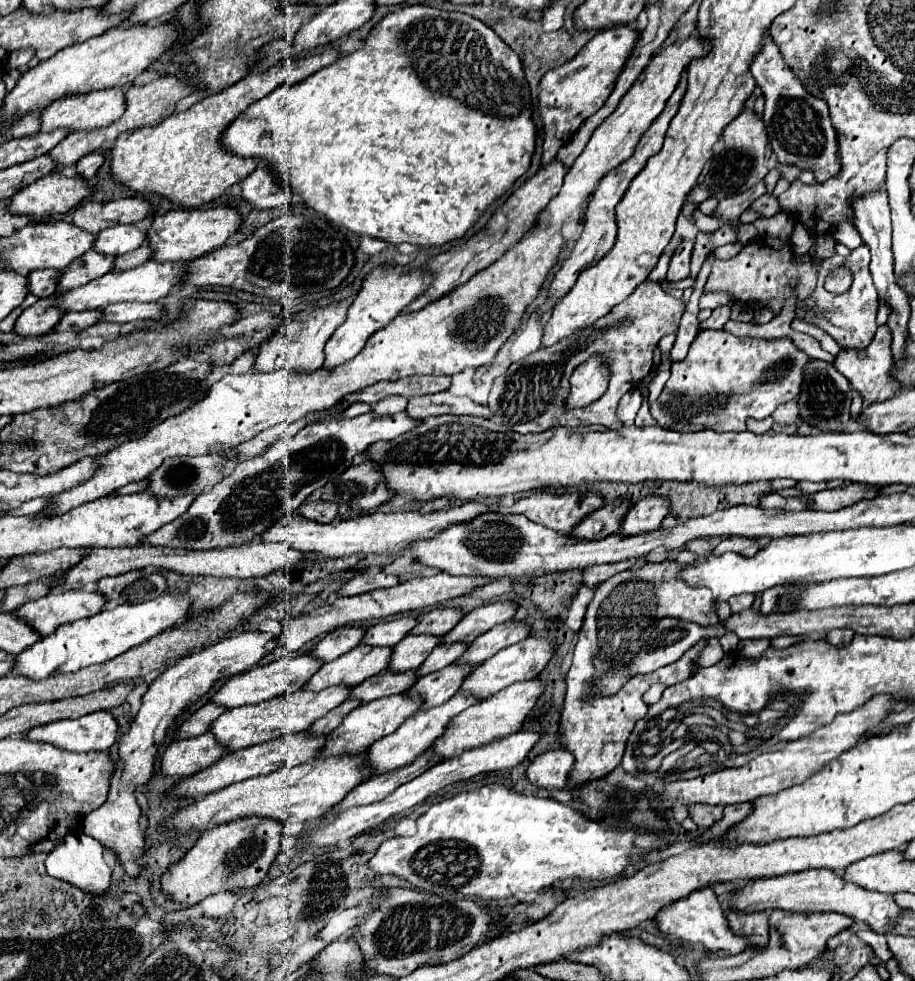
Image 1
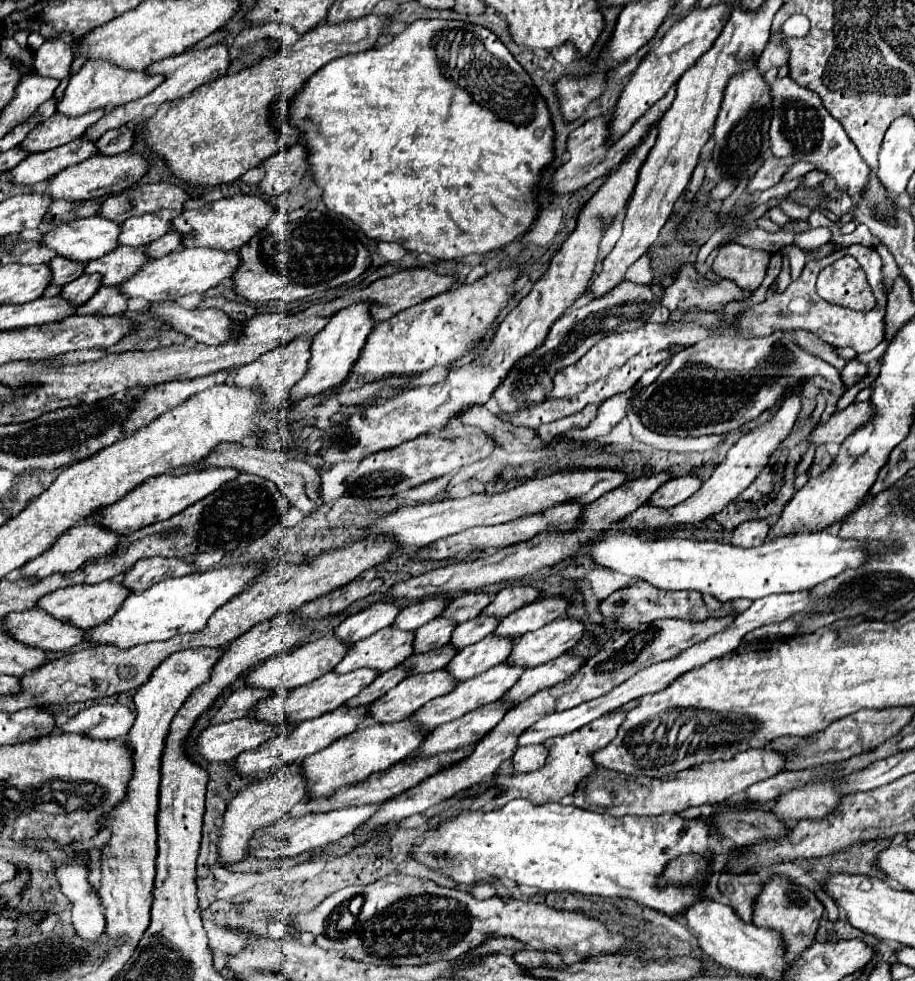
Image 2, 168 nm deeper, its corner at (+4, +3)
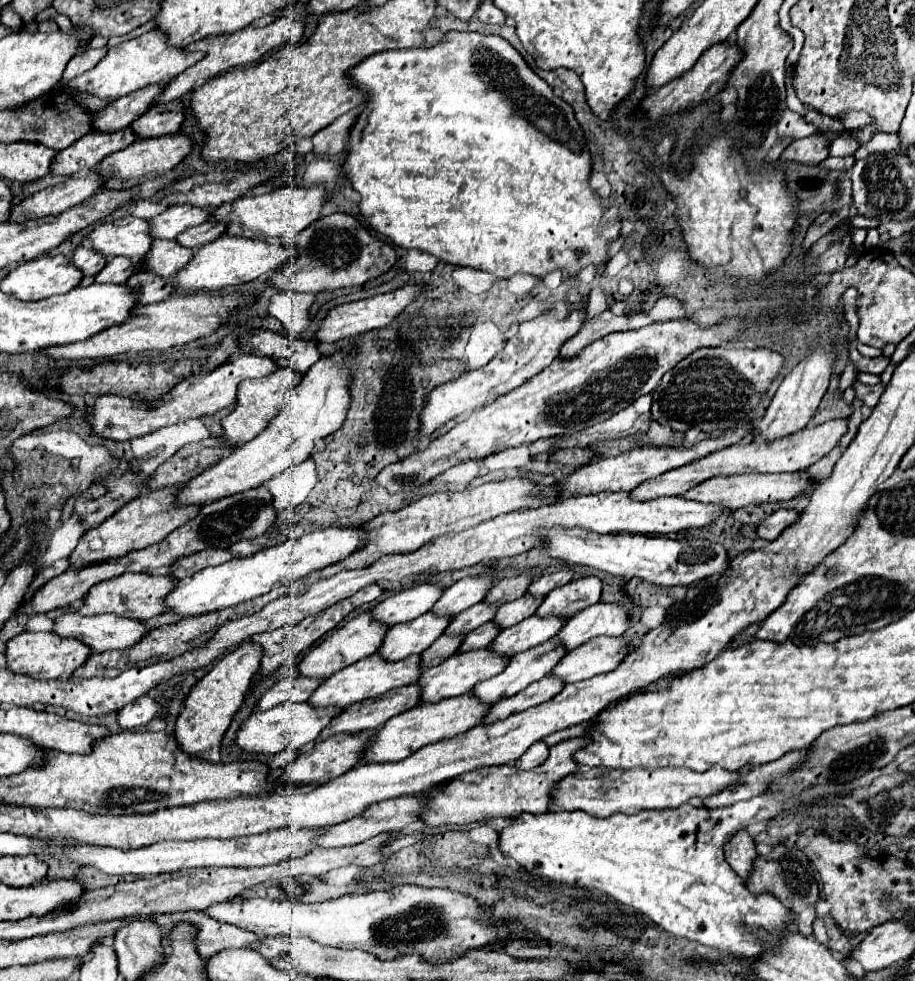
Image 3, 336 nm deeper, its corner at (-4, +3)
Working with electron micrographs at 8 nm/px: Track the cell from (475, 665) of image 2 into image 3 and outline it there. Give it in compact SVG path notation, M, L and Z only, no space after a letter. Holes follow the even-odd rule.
M531 615L521 623L503 629L489 647L497 653L513 657L539 643L545 643L547 639L557 635L557 631L561 631L563 625L565 625L565 619L553 619L553 615L551 617Z

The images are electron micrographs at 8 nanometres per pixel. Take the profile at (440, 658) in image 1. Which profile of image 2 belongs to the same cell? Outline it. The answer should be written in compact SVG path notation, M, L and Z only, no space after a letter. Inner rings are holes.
M475 617L471 621L465 621L453 629L451 645L457 647L457 651L463 647L469 647L469 645L485 639L489 633L493 633L497 623L499 623L497 619L489 619L489 617Z

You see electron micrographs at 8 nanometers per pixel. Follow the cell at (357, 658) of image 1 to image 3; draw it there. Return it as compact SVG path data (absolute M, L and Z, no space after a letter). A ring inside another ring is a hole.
M425 613L413 621L393 625L387 631L387 637L379 649L379 653L389 661L399 661L415 653L423 653L431 647L431 643L443 635L445 627L453 621L453 617L441 617L435 613Z

